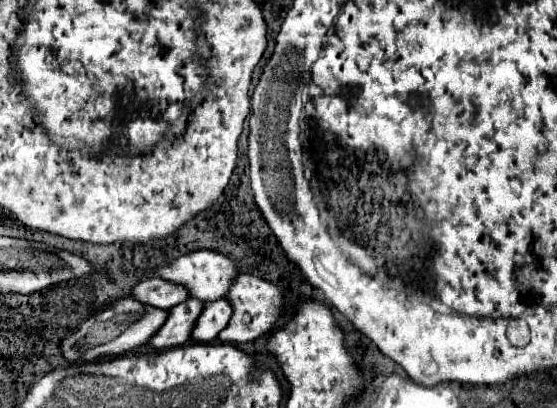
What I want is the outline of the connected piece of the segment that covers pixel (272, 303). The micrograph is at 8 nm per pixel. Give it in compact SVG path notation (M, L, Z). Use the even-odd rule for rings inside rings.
M240 274L238 280L234 280L230 292L226 294L226 298L230 300L232 308L234 308L234 316L230 320L230 324L218 334L218 338L222 342L230 342L230 344L244 344L244 342L254 342L260 336L268 334L274 324L284 316L284 290L264 278L252 276L252 274Z

